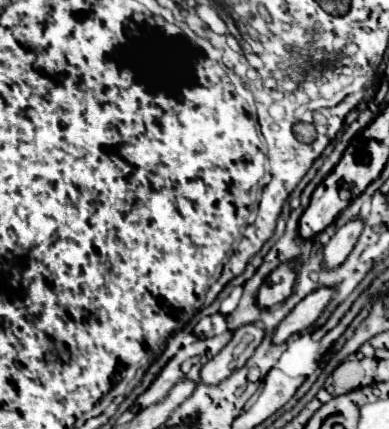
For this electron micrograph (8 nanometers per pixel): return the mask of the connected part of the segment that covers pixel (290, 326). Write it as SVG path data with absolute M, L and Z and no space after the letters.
M318 288L312 294L308 294L302 302L296 304L296 308L280 322L280 326L274 330L274 338L272 342L276 344L284 344L292 334L306 330L308 326L312 326L316 322L316 318L324 312L328 300L332 298L334 290L332 288Z

